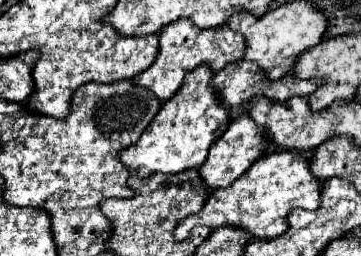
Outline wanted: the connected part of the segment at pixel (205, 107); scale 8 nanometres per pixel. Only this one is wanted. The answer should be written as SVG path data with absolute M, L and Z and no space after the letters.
M206 65L186 73L182 87L172 99L160 105L158 115L144 129L140 139L118 153L118 159L128 167L130 175L146 179L154 173L182 173L206 161L210 145L230 123L228 109L218 103L216 91L210 87L212 75L214 73Z

